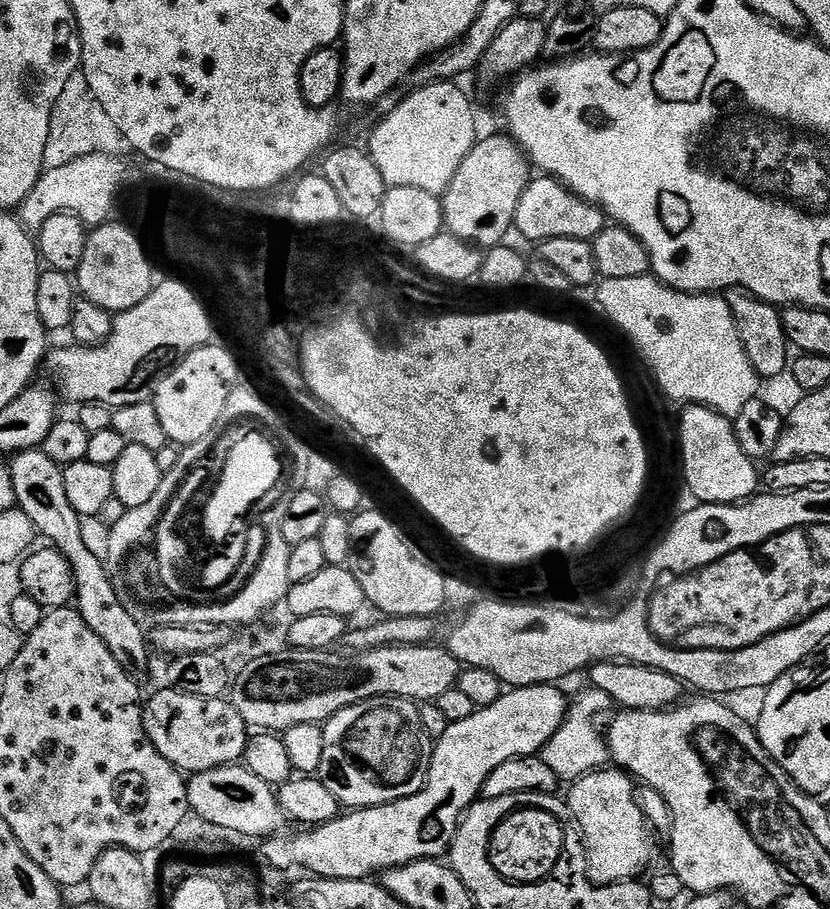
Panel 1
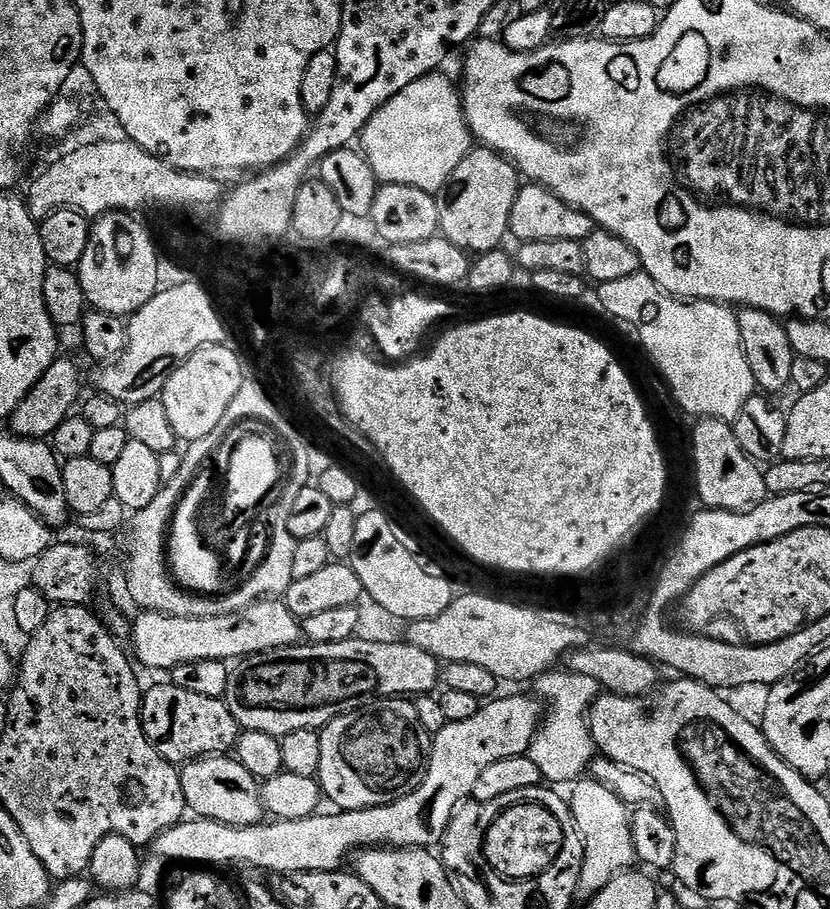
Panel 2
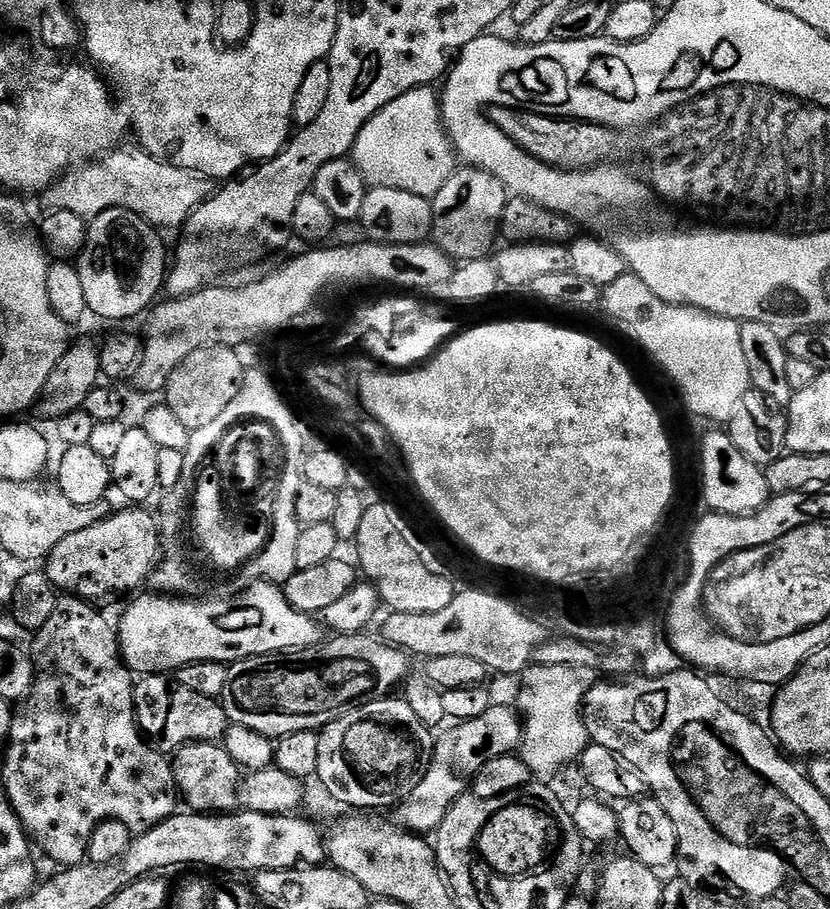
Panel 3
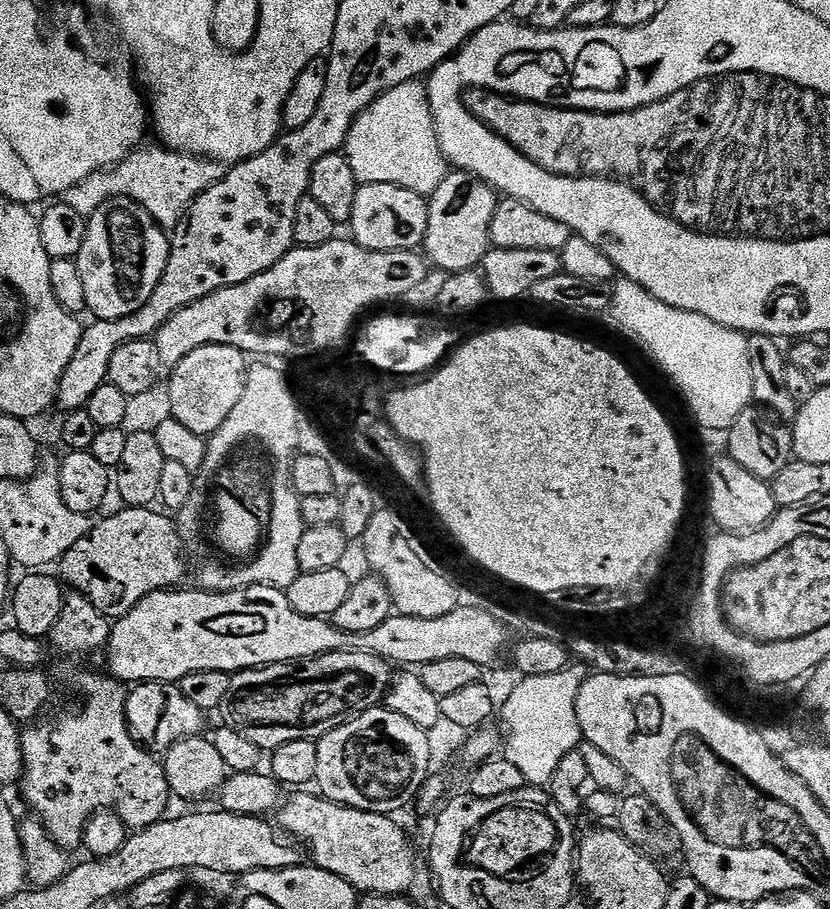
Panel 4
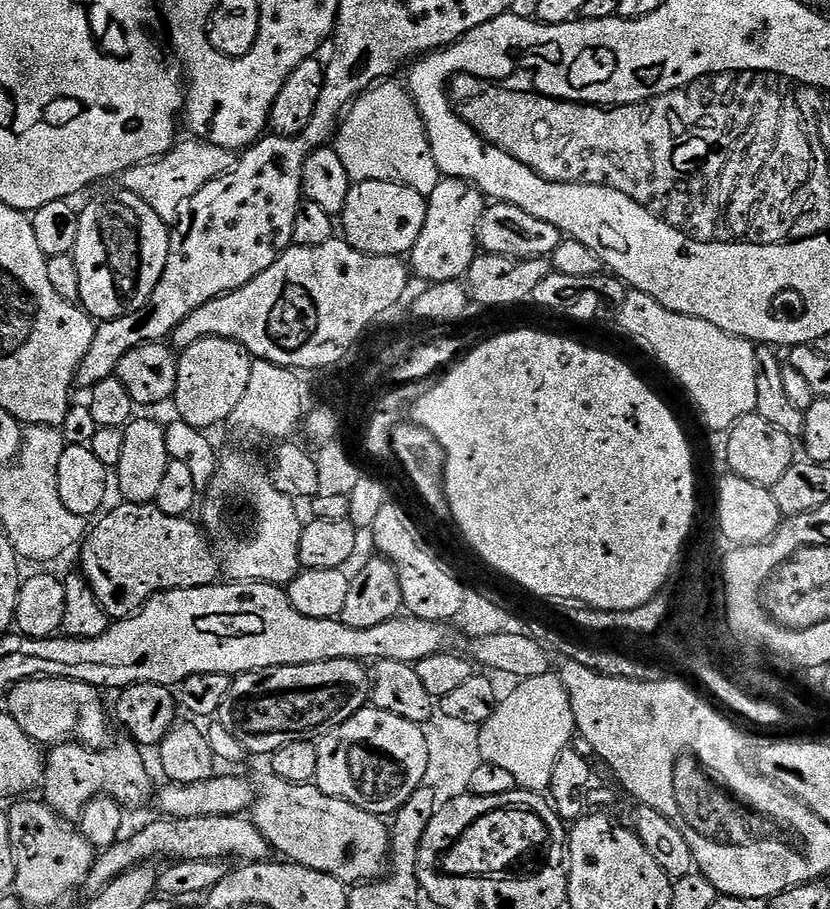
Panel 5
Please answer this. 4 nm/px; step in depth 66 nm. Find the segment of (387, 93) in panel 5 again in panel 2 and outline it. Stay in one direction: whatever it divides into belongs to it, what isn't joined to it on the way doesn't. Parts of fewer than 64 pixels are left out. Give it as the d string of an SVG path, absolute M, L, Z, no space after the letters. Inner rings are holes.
M441 74L424 76L418 82L410 82L406 90L394 94L373 114L370 122L360 133L358 140L362 145L364 157L370 162L377 181L381 185L401 184L414 186L423 192L440 194L448 187L454 170L466 159L474 147L474 137L464 120L464 106L461 93Z

